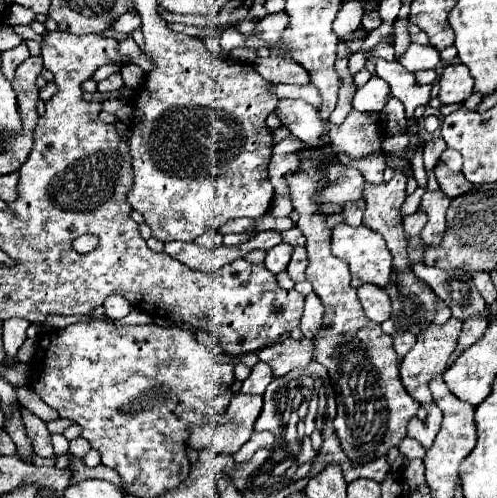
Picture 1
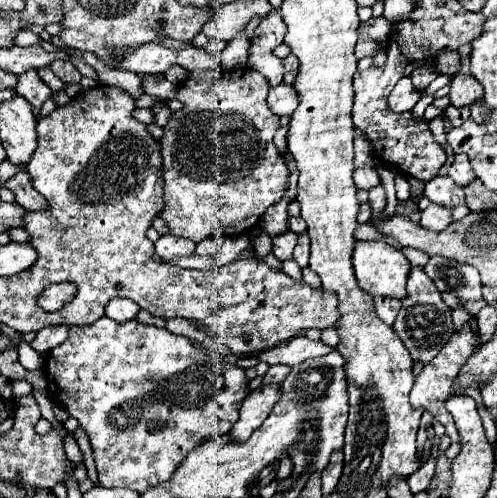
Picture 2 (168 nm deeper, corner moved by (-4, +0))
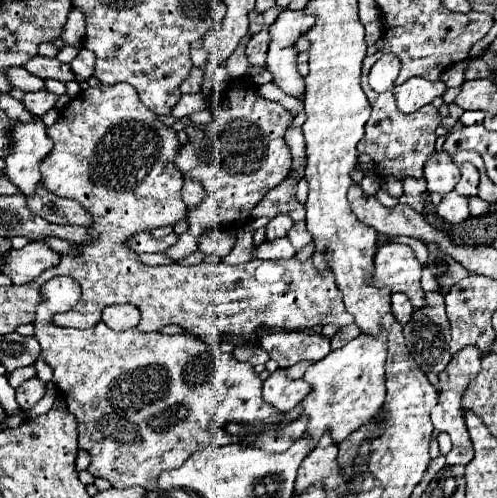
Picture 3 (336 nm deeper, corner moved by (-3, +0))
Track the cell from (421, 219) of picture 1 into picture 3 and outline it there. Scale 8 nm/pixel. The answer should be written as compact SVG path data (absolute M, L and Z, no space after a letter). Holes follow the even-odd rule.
M455 191L447 193L447 195L441 199L441 203L437 205L437 215L439 215L443 221L451 223L451 225L465 221L467 215L469 215L467 197L457 195Z

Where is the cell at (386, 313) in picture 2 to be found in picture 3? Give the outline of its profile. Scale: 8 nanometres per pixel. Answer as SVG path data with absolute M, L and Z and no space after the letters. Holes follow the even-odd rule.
M393 293L393 297L391 297L391 313L401 325L405 325L409 321L411 313L413 313L413 305L409 303L409 299L405 295Z

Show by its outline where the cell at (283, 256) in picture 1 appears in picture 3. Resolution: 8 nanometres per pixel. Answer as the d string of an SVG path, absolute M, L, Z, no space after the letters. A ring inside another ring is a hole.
M275 217L267 223L267 241L275 241L281 237L287 237L287 231L293 227L293 221L289 217Z

